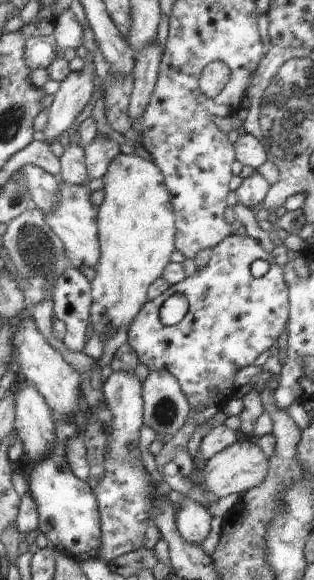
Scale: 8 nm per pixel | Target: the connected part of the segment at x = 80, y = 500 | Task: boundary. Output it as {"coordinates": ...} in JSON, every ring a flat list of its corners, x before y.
{"coordinates":[[76,416,58,424,58,444,36,469,28,469,31,476,32,495,40,508,40,530,49,538,52,546,65,554,75,557,80,563,101,558,103,550,104,524,100,511,100,501,92,486,79,478,68,464,67,453,60,448,61,443,82,436,78,430]]}

